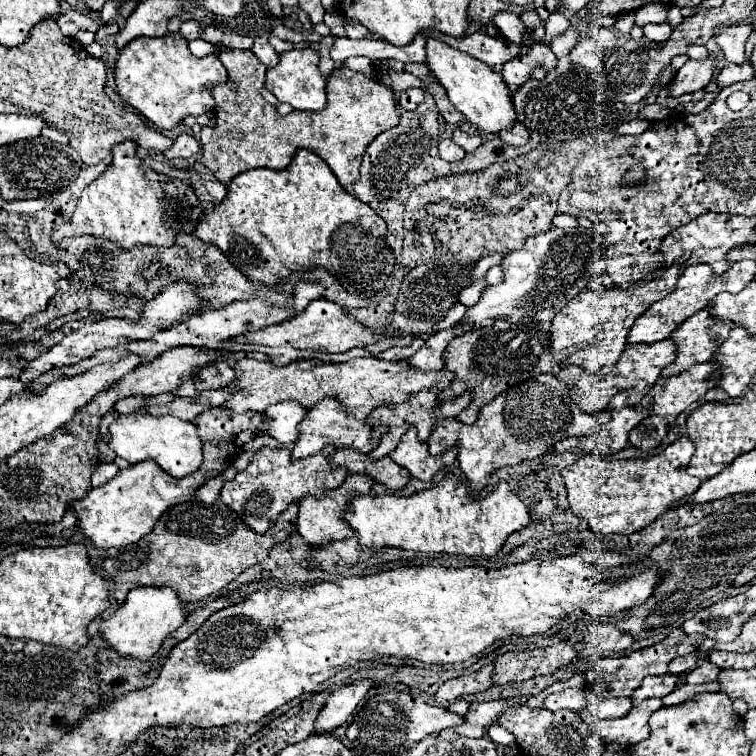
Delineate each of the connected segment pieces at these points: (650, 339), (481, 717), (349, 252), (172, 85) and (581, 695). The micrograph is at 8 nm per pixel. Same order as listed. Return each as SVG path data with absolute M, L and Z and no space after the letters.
M741 261L741 263L733 263L723 275L713 275L711 273L711 267L709 265L689 265L679 281L677 281L677 287L673 293L669 293L665 299L653 303L653 307L649 307L649 311L645 315L641 315L641 319L637 319L635 327L629 331L627 335L627 343L633 345L633 343L645 343L645 345L651 345L651 343L657 343L657 341L663 341L663 339L669 339L669 335L685 321L689 319L691 315L695 315L697 311L705 309L709 305L709 301L721 293L721 291L729 291L729 293L739 293L745 289L745 285L749 285L753 281L753 263L749 261Z
M487 701L487 703L471 703L469 711L465 715L465 725L445 729L439 733L443 741L455 741L461 733L465 737L483 737L487 733L487 727L491 727L497 717L507 709L507 701Z
M299 149L285 171L251 169L237 175L227 185L227 199L207 211L205 221L199 221L195 235L203 243L211 243L223 251L225 257L249 281L263 283L267 287L283 283L293 271L311 271L315 267L323 267L337 277L345 291L363 299L373 299L383 291L385 281L395 267L393 249L385 241L387 225L383 219L367 203L349 195L339 185L331 169L323 163L323 159L307 149Z
M177 31L177 33L165 33L163 37L137 37L133 39L121 53L119 59L115 63L115 83L117 83L117 91L121 93L123 101L127 101L133 109L137 109L141 115L145 115L157 129L173 129L177 127L185 117L189 115L203 115L207 111L213 111L215 101L209 95L209 91L203 89L205 83L213 83L213 81L221 81L225 83L227 71L223 67L223 63L219 61L217 55L207 55L207 57L195 57L191 55L189 47L187 47L187 39Z
M565 689L553 695L545 697L545 709L549 711L559 711L559 709L571 709L579 711L585 707L585 691L583 689Z

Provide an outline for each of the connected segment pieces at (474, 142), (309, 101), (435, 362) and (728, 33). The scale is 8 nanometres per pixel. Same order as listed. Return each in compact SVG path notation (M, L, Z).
M457 127L457 129L455 129L455 133L453 133L453 143L457 143L463 151L471 153L471 151L475 151L475 149L483 143L483 139L481 139L479 135L469 135L469 133L463 133L463 131Z
M293 49L279 55L279 65L267 69L265 87L281 101L289 103L293 109L319 111L325 107L325 77L319 71L319 53L315 49Z
M453 327L453 329L445 329L439 331L437 335L433 335L431 339L425 341L425 345L407 359L407 365L413 369L421 369L421 371L441 371L445 367L445 363L441 363L441 355L445 353L445 347L449 345L449 341L453 337L457 337L459 331L467 331L469 327Z
M733 25L723 27L719 35L715 35L719 47L723 49L723 55L729 63L745 63L745 41L753 29L749 25Z

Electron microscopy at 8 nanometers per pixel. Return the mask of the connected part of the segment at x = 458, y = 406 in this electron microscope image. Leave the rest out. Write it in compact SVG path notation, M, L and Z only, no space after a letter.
M419 391L417 395L413 395L413 399L405 401L405 403L399 403L399 405L381 405L373 411L373 415L369 415L369 419L365 419L367 425L387 425L387 431L383 433L383 439L381 443L377 445L377 449L371 453L373 459L381 459L385 455L389 455L389 451L393 451L393 447L397 447L399 439L411 429L415 427L417 429L417 437L419 441L427 441L429 435L431 435L431 429L437 425L439 419L449 419L449 417L457 417L459 411L463 411L469 401L471 401L471 395L463 395L459 399L453 399L453 401L447 401L443 405L437 403L437 393L439 391Z

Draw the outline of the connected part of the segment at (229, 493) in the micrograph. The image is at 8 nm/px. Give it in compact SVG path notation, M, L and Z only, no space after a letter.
M281 447L281 449L261 449L259 453L253 455L253 461L249 463L247 469L239 471L233 481L227 481L221 489L219 499L239 515L239 519L251 529L263 535L275 519L295 501L301 501L307 495L321 497L331 489L337 489L345 477L347 471L333 469L329 467L327 457L333 453L333 447L321 449L313 457L305 457L299 461L291 461L291 447Z

